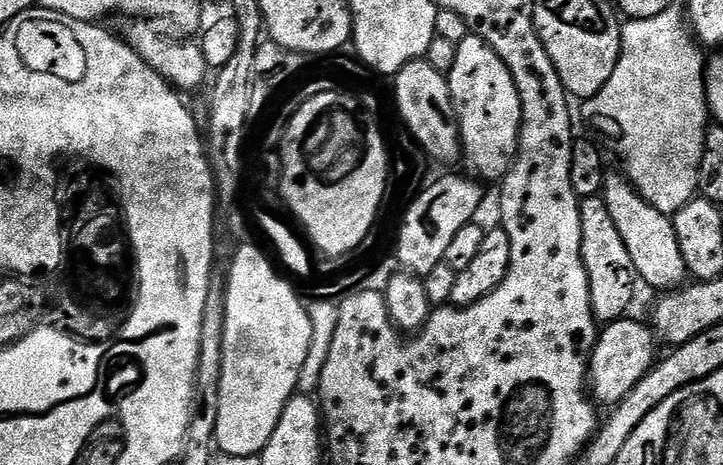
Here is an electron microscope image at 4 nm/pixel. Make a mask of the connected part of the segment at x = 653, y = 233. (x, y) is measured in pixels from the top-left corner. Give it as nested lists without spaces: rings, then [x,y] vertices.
[[[609,171],[605,175],[602,195],[606,210],[610,210],[610,219],[614,221],[614,226],[618,226],[622,242],[626,242],[626,250],[630,253],[630,262],[634,262],[637,277],[643,283],[645,280],[650,287],[657,288],[660,294],[681,287],[689,279],[688,267],[682,258],[682,246],[678,246],[678,234],[674,234],[672,216],[650,206],[650,202],[642,198],[627,176],[616,172]]]

